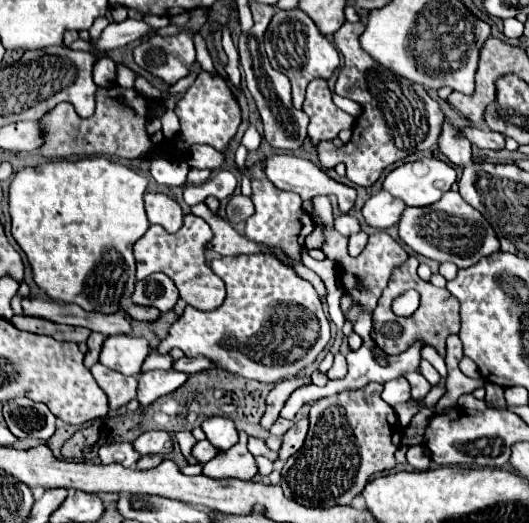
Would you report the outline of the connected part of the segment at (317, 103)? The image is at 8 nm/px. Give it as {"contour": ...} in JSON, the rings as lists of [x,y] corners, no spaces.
{"contour":[[[317,79],[309,83],[303,101],[303,111],[309,117],[311,145],[319,145],[321,141],[335,139],[341,129],[351,129],[355,123],[355,119],[349,113],[341,111],[331,101],[331,91],[325,79]]]}

